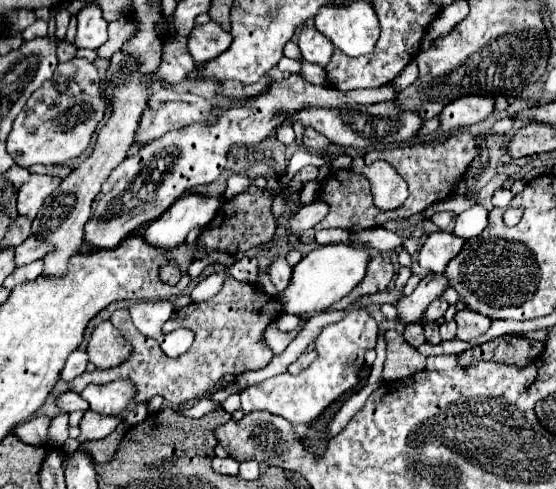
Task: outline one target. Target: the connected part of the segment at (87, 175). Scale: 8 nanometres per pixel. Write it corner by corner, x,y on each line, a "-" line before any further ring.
117,50
117,52
109,58
107,74
113,74
113,80
105,86
105,90
109,90
111,96
117,96
117,98
111,98
111,102
109,102
109,104
111,104
111,116
109,116
109,120
107,120
105,126
97,132
97,140
95,140
95,146
93,146
93,150
91,150
91,154
89,154
89,156
61,182
61,186
41,204
41,208
39,208
39,212
37,212
37,218
33,220
33,236
39,238
39,240
45,240
47,244
53,244
53,250
51,250
47,256
41,258
41,260
43,260
43,266
45,266
45,270
43,270
45,276
59,276
59,278
65,276
65,272
67,272
67,268
69,268
69,260
71,260
75,254
79,254
79,250
81,250
81,246
83,246
83,226
85,226
85,222
89,220
91,204
93,204
95,196
99,194
103,182
109,178
111,170
113,170
119,162
123,162
123,158
127,156
127,150
131,148
131,144
133,144
133,140
135,140
135,132
137,132
137,128
139,128
139,118
141,118
143,110
147,108
147,100
149,100
149,88
147,88
147,84
149,84
149,82
161,82
161,84
165,84
165,82
159,80
157,76
141,74
141,72
139,72
139,62
137,62
135,58
131,58
131,56
127,56
127,52
123,52
123,50

